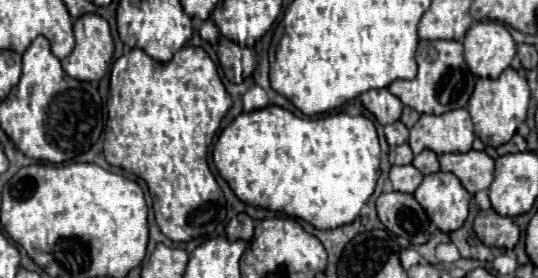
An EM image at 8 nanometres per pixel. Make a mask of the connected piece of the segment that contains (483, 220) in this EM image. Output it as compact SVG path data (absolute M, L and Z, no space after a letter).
M493 208L479 210L473 228L479 240L487 246L511 250L519 242L519 226L511 218L499 216Z

